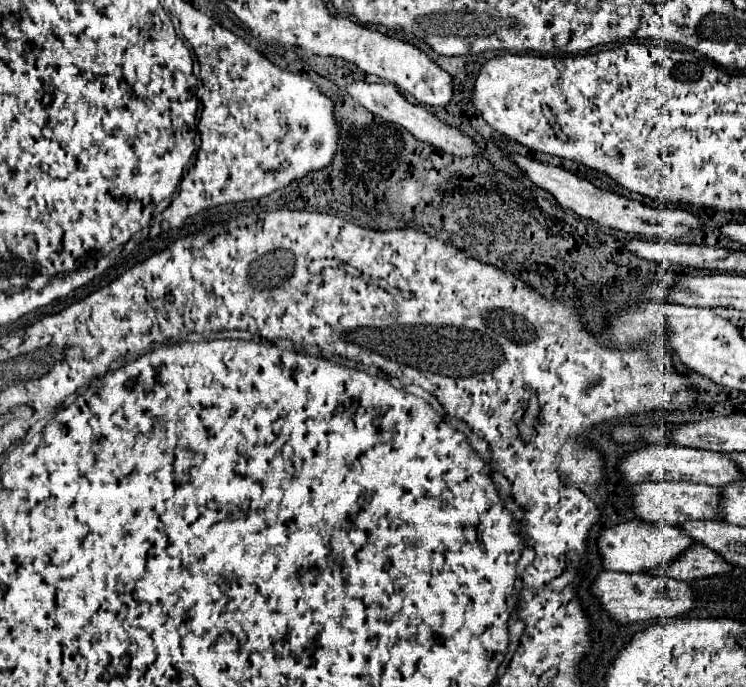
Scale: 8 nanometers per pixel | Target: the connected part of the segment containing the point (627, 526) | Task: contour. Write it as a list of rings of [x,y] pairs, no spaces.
[[[631,520],[607,528],[601,532],[599,552],[603,556],[605,570],[615,572],[649,572],[653,568],[665,568],[675,562],[675,556],[681,556],[689,546],[695,544],[691,534],[687,534],[681,526],[673,524],[647,524],[643,520]]]

